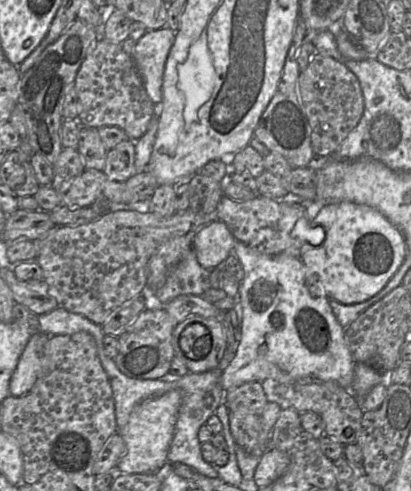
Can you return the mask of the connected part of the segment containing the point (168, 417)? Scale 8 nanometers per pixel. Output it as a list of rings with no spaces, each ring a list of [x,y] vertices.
[[[171,390],[162,396],[146,399],[134,408],[126,426],[117,432],[126,445],[126,453],[116,467],[117,472],[120,474],[154,473],[168,462],[168,451],[181,404],[180,391]]]

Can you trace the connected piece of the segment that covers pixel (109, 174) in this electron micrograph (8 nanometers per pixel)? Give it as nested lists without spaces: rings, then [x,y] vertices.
[[[122,141],[106,154],[105,167],[102,172],[110,180],[126,182],[135,172],[135,141]]]

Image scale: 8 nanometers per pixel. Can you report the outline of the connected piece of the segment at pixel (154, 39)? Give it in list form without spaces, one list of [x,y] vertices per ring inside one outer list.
[[[169,27],[148,30],[135,44],[132,58],[142,78],[145,90],[155,105],[162,101],[162,83],[166,60],[175,41],[175,32]]]

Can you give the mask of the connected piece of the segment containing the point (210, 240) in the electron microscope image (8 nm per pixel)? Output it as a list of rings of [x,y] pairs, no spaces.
[[[215,220],[192,235],[193,250],[199,264],[212,270],[233,253],[236,239],[221,220]]]

